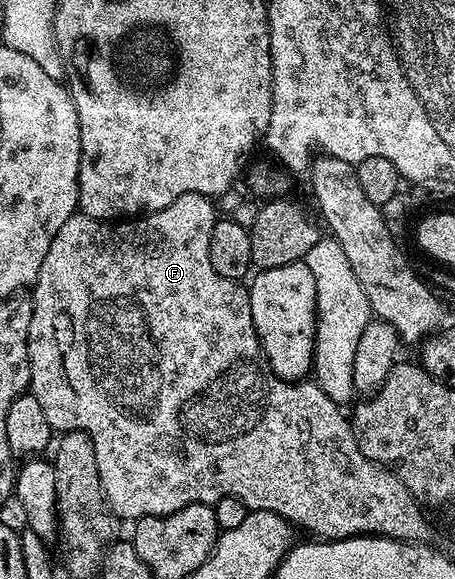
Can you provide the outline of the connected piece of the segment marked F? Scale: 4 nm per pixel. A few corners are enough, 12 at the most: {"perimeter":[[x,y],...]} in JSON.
{"perimeter":[[198,192],[74,214],[29,388],[114,517],[234,496],[428,541],[312,379],[267,370]]}

